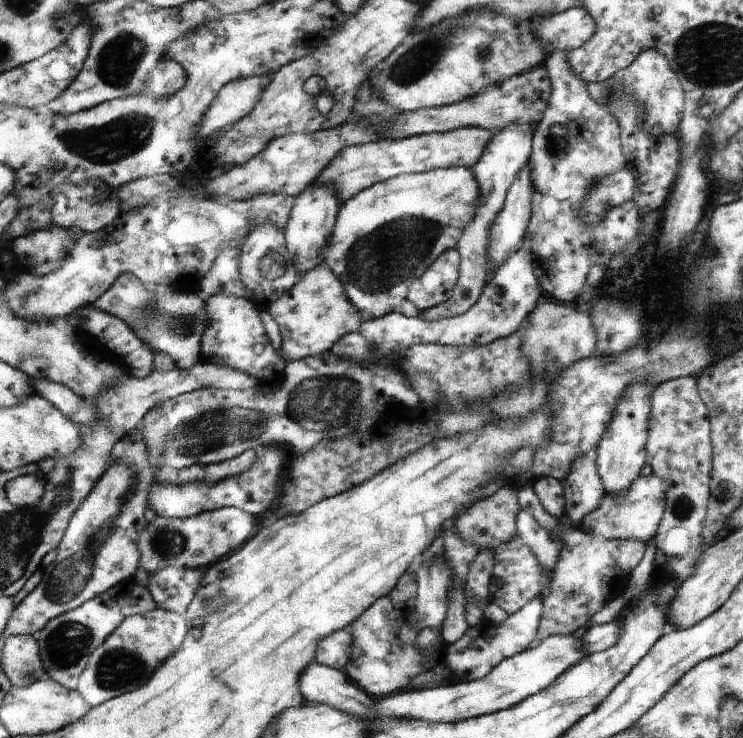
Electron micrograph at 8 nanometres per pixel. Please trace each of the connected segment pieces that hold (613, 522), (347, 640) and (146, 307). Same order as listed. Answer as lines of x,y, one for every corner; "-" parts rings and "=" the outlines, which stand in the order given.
654,473
640,476
633,482
632,488
622,496
612,496
605,492
597,510
582,518
576,526
586,534
598,536
600,539
640,540
647,543
655,537
665,514
667,500
665,483
=
346,630
334,632
330,638
318,646
318,662
326,666
334,666
335,669
342,670
353,656
353,636
=
123,274
113,288
110,289
96,304
96,308
102,308
122,320
126,320
130,326
140,330
140,334
144,336
144,342
154,350
166,352
166,354
174,354
174,358
178,358
178,362
182,362
182,366
186,366
186,370
192,370
194,366
198,366
200,352
202,352
202,344
209,329
211,313
208,314
208,304
204,298
200,298
198,294
160,294
157,287
149,286
142,282
136,274

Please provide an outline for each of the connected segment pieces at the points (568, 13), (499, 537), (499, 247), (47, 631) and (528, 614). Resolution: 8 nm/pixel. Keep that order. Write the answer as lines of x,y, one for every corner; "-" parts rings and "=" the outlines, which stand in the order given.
583,7
553,13
548,17
536,16
532,19
532,26
534,36
540,44
550,48
551,52
568,52
580,48
590,42
590,38
594,38
594,32
598,30
594,18
=
502,486
502,490
494,494
494,498
478,500
478,504
470,506
470,510
462,512
460,518
456,518
458,534
462,534
466,542
480,546
481,550
495,550
517,536
517,516
520,512
520,499
516,490
510,486
=
526,162
526,165
513,182
508,196
505,198
505,208
498,213
497,220
494,221
489,248
489,268
491,275
517,252
525,235
528,233
527,229
533,218
533,194
535,193
536,186
537,182
534,179
534,166
530,166
530,162
=
130,578
130,582
122,582
108,593
92,598
76,610
55,618
44,630
35,634
48,676
70,690
77,690
95,649
104,645
130,617
158,608
149,586
142,586
136,578
=
543,597
534,598
516,613
507,615
500,626
489,627
487,621
480,626
470,626
464,636
446,646
445,664
450,666
457,681
478,680
488,676
494,668
507,658
528,649
536,638
540,617
544,612

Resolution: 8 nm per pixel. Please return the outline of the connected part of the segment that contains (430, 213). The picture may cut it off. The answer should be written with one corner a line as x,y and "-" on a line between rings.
448,167
428,172
400,174
388,181
361,190
356,197
341,203
336,228
323,262
344,284
346,296
364,320
374,320
393,313
408,298
413,282
424,276
433,262
448,250
456,249
464,230
481,204
481,187
473,169

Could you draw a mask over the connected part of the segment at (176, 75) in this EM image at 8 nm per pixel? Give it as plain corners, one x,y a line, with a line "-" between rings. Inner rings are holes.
169,60
162,62
154,74
150,74
150,82
146,82
146,88
140,92
141,96
172,96
180,93
185,88
189,78
186,78
186,70
179,61

